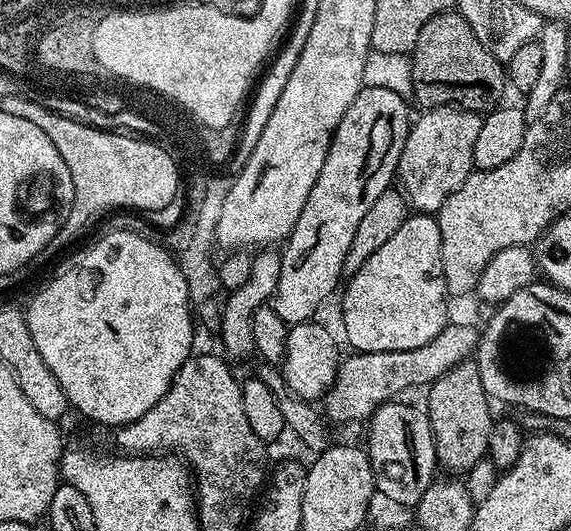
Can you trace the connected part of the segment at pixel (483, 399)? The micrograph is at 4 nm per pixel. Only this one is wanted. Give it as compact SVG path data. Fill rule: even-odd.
M474 361L454 365L450 373L438 377L438 381L430 384L426 394L428 394L426 412L436 443L437 464L443 469L445 467L448 470L445 472L448 473L466 473L478 460L488 455L490 433L494 422L493 404L488 394L484 392L478 365Z

